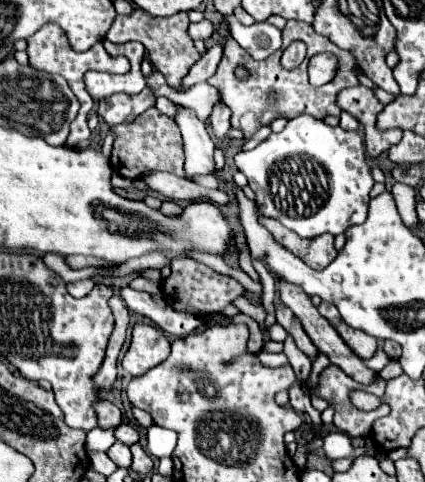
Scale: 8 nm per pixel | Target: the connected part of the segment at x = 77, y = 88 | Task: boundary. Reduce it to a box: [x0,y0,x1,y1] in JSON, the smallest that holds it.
[27,23,130,147]

